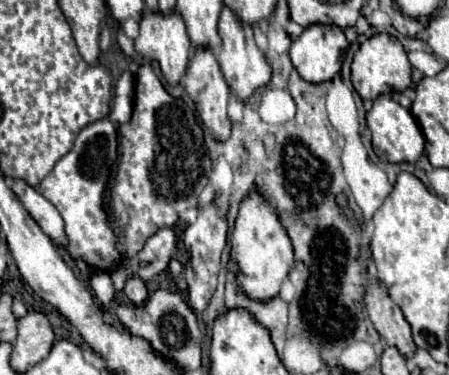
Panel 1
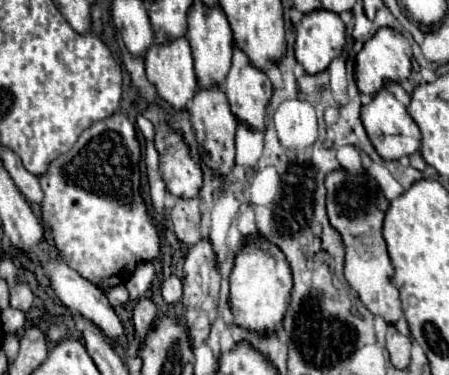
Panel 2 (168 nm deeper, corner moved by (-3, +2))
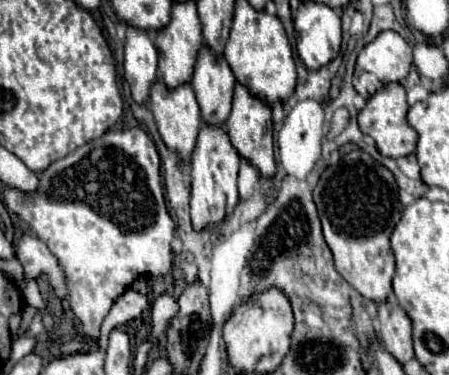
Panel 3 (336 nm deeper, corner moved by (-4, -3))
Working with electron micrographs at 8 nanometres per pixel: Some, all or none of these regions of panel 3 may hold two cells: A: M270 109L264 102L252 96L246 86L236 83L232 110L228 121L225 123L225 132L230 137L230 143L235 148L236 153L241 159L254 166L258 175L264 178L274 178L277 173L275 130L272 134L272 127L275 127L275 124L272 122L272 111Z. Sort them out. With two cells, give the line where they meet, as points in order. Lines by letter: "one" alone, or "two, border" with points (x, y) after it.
A: one

